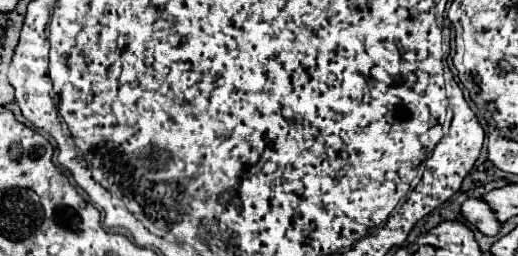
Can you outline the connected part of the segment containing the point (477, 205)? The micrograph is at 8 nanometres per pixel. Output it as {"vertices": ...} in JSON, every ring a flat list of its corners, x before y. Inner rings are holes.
{"vertices":[[468,198,460,206,462,222,468,226,476,226,476,230,484,236,494,236,500,230,500,222,496,220,496,214,490,210,490,206,482,198]]}

